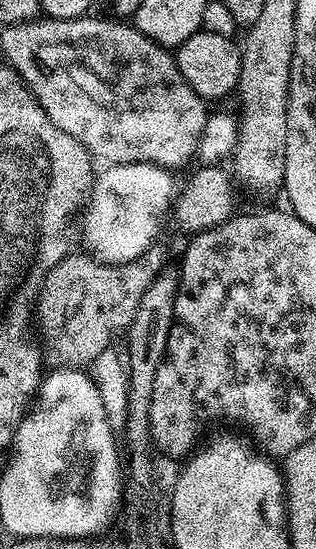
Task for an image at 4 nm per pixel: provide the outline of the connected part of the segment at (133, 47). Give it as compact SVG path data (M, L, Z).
M39 16L32 22L20 22L20 30L24 30L24 66L19 70L24 70L24 81L26 86L34 94L34 98L42 105L44 112L68 136L73 138L85 148L99 163L113 164L115 162L151 162L153 166L165 166L175 168L182 166L191 157L197 155L198 142L202 139L204 124L208 117L207 103L194 91L180 76L175 55L169 49L158 46L148 36L144 36L138 31L138 27L126 20L114 20L109 22L106 18L90 18L83 16L80 18L52 18L49 16Z

